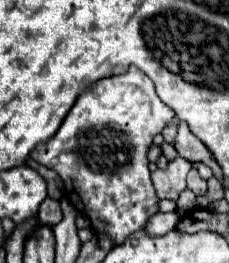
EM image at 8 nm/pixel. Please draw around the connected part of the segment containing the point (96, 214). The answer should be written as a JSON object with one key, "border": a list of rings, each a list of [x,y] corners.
{"border":[[[130,68],[126,74],[102,78],[86,88],[54,138],[38,144],[30,156],[58,172],[66,198],[78,212],[84,210],[94,232],[110,234],[114,244],[122,244],[158,212],[160,198],[150,180],[146,152],[152,138],[172,120],[174,112],[162,104],[152,80],[142,70]]]}

